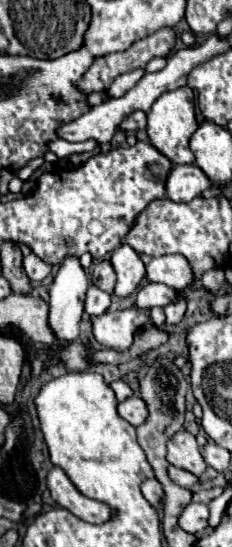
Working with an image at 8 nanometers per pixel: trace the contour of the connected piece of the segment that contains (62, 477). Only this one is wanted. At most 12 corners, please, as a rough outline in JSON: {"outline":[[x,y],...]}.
{"outline":[[52,468],[52,498],[78,518],[104,524],[116,516],[106,502],[84,496],[62,468]]}

